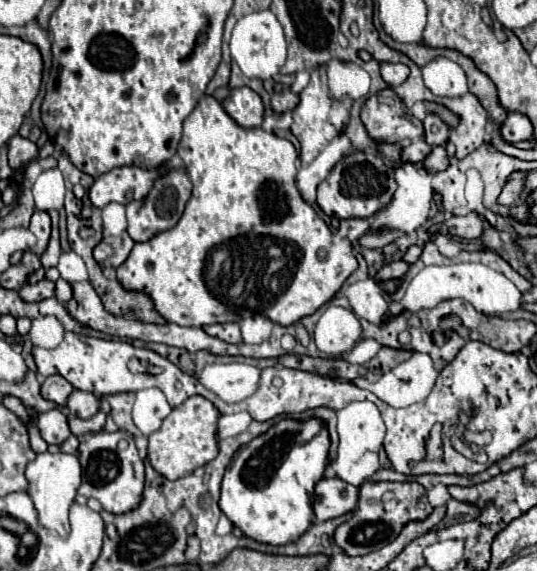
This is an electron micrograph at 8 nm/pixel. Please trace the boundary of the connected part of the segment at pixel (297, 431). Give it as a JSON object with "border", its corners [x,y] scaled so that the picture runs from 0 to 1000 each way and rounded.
{"border":[[[590,730],[557,737],[557,734],[527,734],[505,744],[490,762],[467,769],[449,779],[419,825],[412,846],[412,895],[434,912],[438,923],[453,930],[453,937],[497,951],[497,954],[534,954],[553,947],[583,916],[583,874],[587,874],[587,846],[601,839],[605,818],[613,811],[613,755],[605,741]]]}

